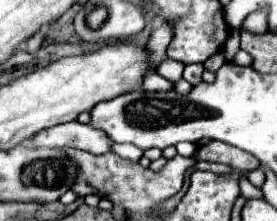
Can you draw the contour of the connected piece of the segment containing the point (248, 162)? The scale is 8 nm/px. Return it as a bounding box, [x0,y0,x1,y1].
[194,140,260,174]

